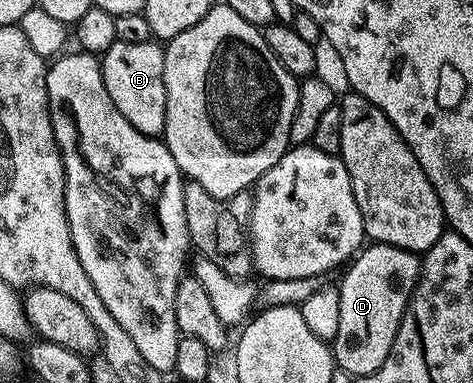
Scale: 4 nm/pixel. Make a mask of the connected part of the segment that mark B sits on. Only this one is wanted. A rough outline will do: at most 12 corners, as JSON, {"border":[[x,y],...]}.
{"border":[[114,42],[104,88],[136,132],[166,133],[164,49]]}

